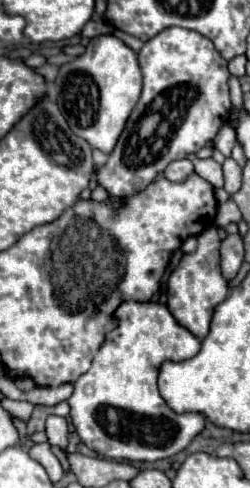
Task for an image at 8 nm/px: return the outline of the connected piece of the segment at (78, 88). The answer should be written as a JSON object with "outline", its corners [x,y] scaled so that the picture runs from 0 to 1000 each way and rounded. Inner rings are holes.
{"outline":[[[452,70],[380,74],[356,82],[324,115],[236,139],[212,172],[228,213],[276,250],[276,262],[292,262],[308,279],[340,283],[364,303],[444,316],[564,193],[564,139],[540,102]]]}

